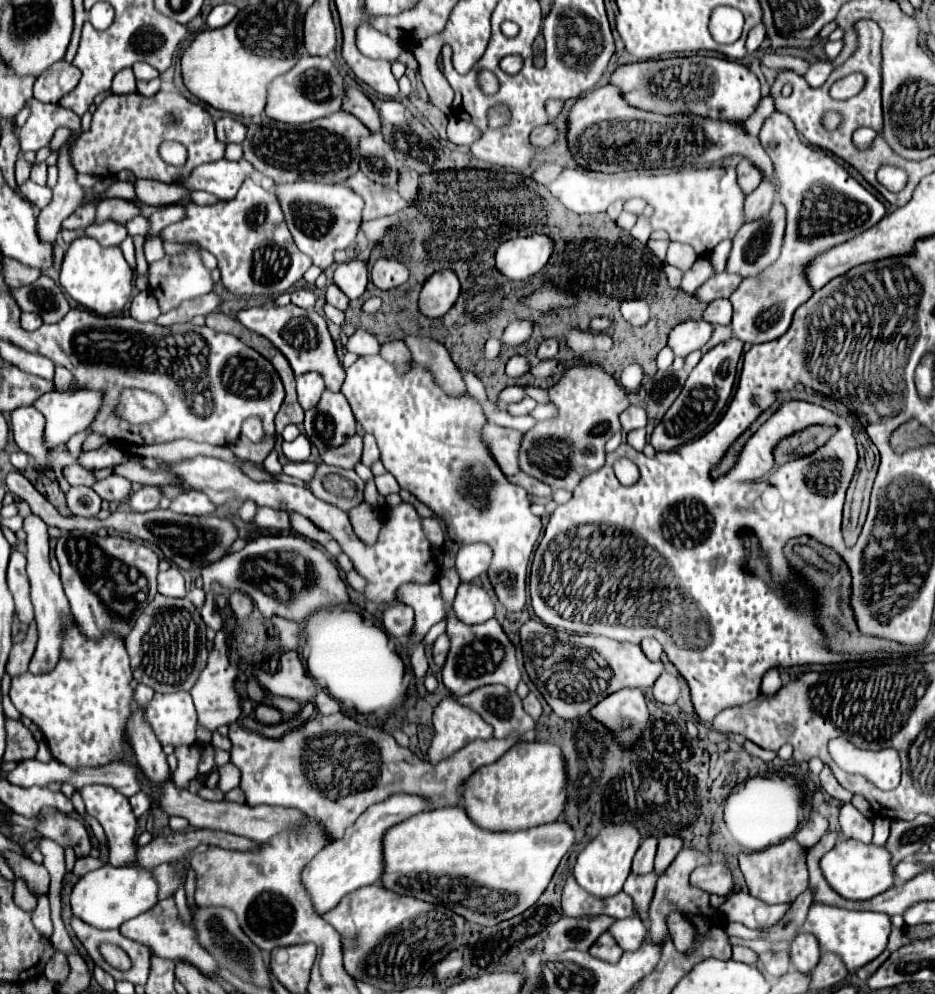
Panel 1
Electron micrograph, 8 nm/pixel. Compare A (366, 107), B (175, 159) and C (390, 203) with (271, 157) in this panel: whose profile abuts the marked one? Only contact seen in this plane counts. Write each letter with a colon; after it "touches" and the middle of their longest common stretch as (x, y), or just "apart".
A: touches (357, 118)
B: apart
C: touches (350, 175)

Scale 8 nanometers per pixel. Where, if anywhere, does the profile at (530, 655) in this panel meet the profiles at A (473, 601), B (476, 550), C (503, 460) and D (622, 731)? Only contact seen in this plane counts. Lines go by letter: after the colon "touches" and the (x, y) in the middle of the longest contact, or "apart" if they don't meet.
A: apart
B: apart
C: apart
D: touches (615, 692)

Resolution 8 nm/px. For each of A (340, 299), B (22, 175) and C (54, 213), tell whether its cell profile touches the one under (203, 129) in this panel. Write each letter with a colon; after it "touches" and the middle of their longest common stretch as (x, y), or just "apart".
A: apart
B: apart
C: touches (72, 161)

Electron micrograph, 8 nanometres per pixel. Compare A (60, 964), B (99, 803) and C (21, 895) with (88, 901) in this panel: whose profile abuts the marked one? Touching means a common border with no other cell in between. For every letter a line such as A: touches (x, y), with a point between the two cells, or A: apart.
A: apart
B: touches (122, 866)
C: apart

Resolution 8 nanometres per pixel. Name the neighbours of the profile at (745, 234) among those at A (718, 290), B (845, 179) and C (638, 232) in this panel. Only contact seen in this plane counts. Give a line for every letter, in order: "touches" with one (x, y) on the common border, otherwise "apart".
A: touches (733, 273)
B: touches (781, 244)
C: apart

